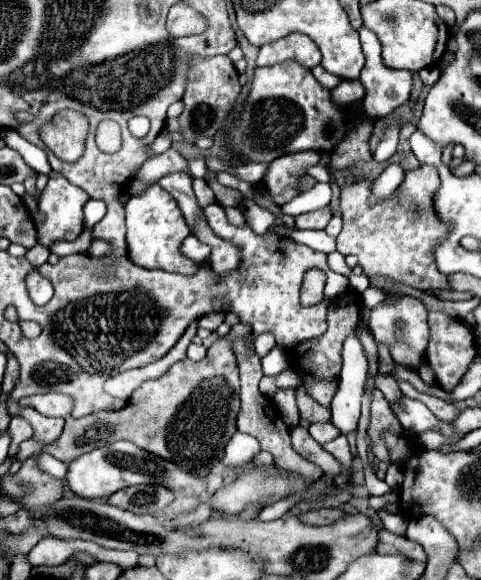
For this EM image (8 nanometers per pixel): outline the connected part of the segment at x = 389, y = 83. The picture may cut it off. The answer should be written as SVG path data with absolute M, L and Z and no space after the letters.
M362 27L360 29L360 43L362 43L362 51L364 51L364 57L366 57L366 65L360 73L360 83L364 85L366 89L366 95L364 95L364 113L374 117L374 119L382 119L386 115L390 115L396 107L404 105L408 99L410 99L410 89L412 89L412 73L410 71L398 71L398 69L390 69L384 65L382 57L380 57L380 41L378 37Z

